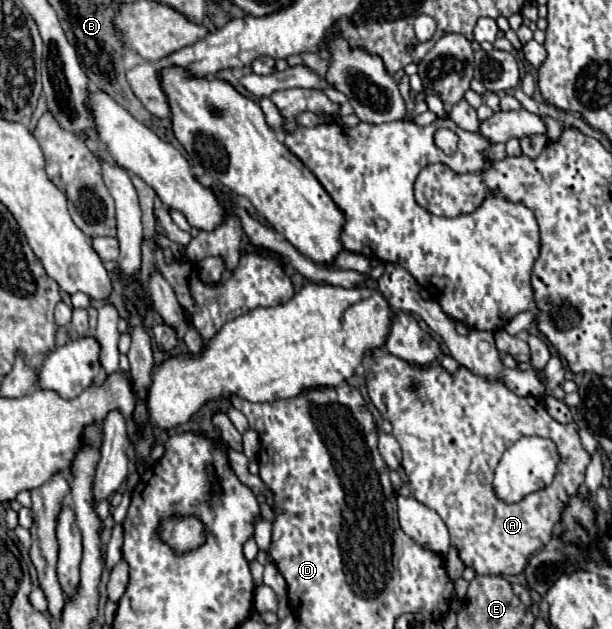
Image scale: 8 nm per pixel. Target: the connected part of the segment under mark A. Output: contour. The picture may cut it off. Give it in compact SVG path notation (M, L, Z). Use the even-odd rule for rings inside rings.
M375 350L371 358L365 358L363 366L367 370L369 398L381 412L381 416L393 424L393 436L401 444L403 468L409 478L411 494L443 518L451 534L451 546L459 550L463 564L475 568L477 574L521 574L529 556L535 550L541 550L541 544L545 546L547 540L553 536L563 506L573 494L577 494L579 486L585 480L589 454L581 446L577 424L559 424L547 414L541 400L529 402L527 398L519 398L511 390L507 390L503 382L487 382L485 378L471 374L463 366L455 374L449 374L439 364L415 366L389 354L387 350ZM525 434L537 434L553 440L563 462L549 488L525 496L519 504L505 504L493 494L493 470L503 452Z

